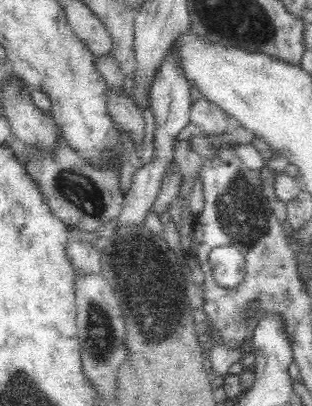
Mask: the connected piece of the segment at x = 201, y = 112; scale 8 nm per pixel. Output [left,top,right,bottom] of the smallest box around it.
[190,98,238,136]

